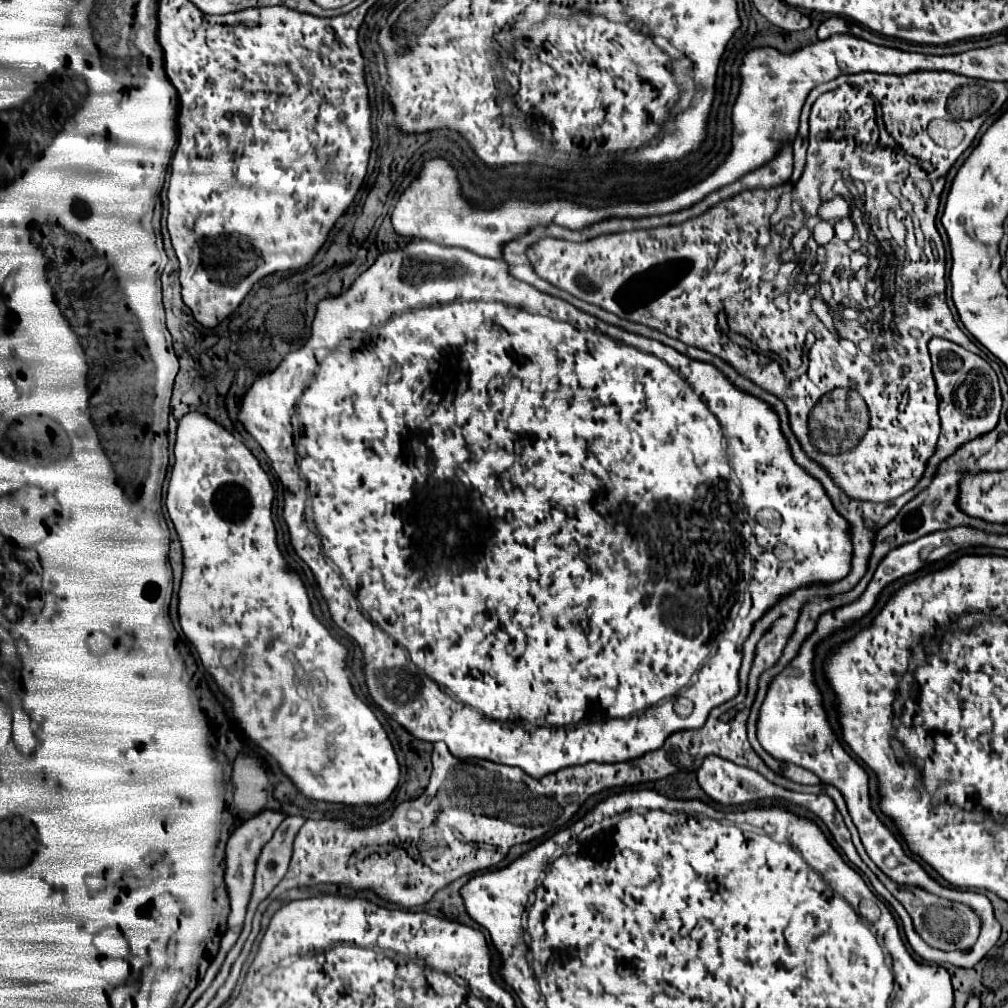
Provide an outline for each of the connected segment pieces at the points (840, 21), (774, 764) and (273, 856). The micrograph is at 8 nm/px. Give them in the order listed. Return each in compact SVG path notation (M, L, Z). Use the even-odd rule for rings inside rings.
M833 16L833 18L827 18L825 22L821 22L819 30L817 30L817 36L819 40L831 36L831 34L839 34L839 32L851 32L851 26L845 18L839 18L839 16Z
M759 746L759 758L761 758L773 772L779 772L779 774L783 774L785 778L789 778L789 780L793 780L793 782L799 782L799 784L819 784L819 778L817 778L813 772L809 772L809 770L805 770L805 768L799 768L799 766L795 766L795 764L783 764L783 762L771 758L761 746Z
M287 816L283 824L275 830L271 842L263 846L263 852L259 854L259 860L257 860L249 914L255 912L257 904L265 900L285 876L291 854L293 854L293 838L297 830L303 826L303 822L305 822L303 816Z

